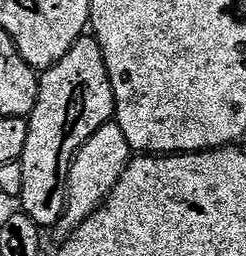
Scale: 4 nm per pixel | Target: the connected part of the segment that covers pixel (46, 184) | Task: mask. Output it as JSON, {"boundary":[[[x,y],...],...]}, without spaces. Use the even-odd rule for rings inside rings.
{"boundary":[[[83,33],[81,37],[64,53],[64,57],[55,67],[41,72],[38,84],[38,100],[36,109],[30,114],[28,120],[28,145],[24,145],[21,157],[22,172],[24,173],[24,189],[20,200],[21,210],[40,229],[57,228],[62,215],[66,212],[66,186],[70,166],[74,162],[76,153],[100,129],[100,125],[114,119],[114,94],[108,77],[108,69],[104,65],[104,53],[95,41],[93,34]]]}

